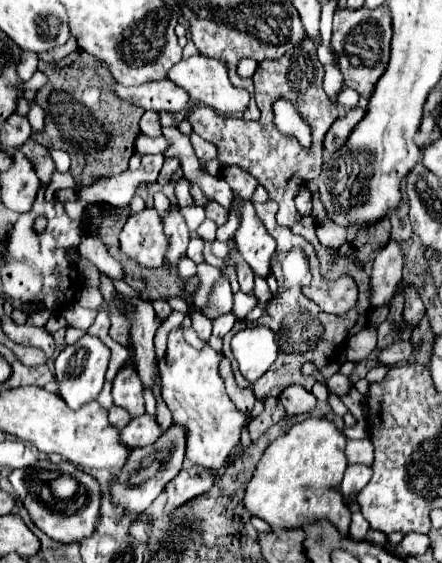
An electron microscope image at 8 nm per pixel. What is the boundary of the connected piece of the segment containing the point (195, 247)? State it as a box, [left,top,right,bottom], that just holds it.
[188,236,204,264]

